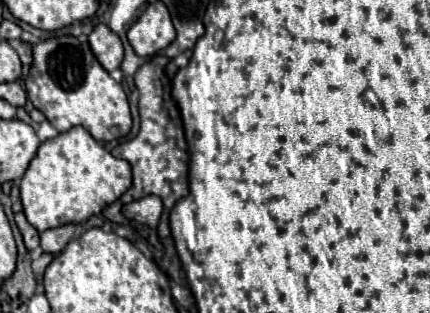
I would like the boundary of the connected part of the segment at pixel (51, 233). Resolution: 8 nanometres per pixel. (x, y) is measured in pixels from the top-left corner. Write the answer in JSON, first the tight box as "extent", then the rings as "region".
{"extent":[40,223,76,253],"region":[[[74,223],[48,229],[48,231],[40,233],[40,247],[46,253],[60,253],[68,245],[68,241],[74,237],[74,231],[76,231]]]}

